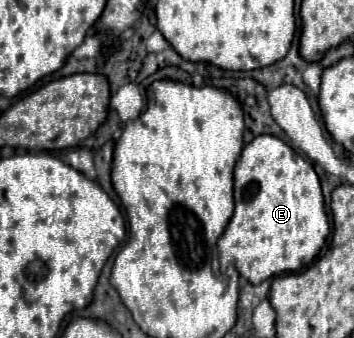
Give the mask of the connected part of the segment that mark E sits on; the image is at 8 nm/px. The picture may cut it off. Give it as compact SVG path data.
M261 134L253 138L241 152L239 162L233 170L233 192L235 192L235 212L217 240L219 248L219 262L221 266L233 264L237 272L247 278L251 284L261 284L263 280L283 274L283 272L301 272L305 270L321 246L329 236L329 220L323 208L323 194L319 176L313 170L313 164L293 152L283 140Z

